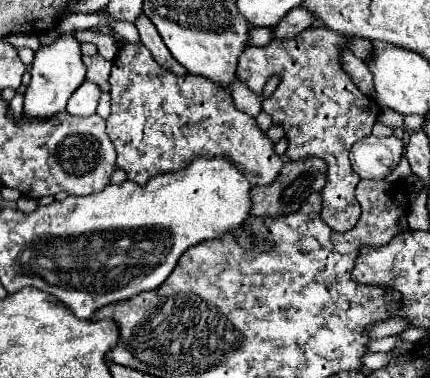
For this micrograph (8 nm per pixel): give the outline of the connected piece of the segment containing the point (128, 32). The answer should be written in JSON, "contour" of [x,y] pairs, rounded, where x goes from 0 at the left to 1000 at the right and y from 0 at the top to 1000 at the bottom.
{"contour":[[[265,58],[260,63],[260,79],[274,85],[284,95],[288,111],[302,111],[302,116],[326,116],[326,101],[321,101],[321,85],[316,85],[316,69],[307,63],[293,63],[293,58]]]}

